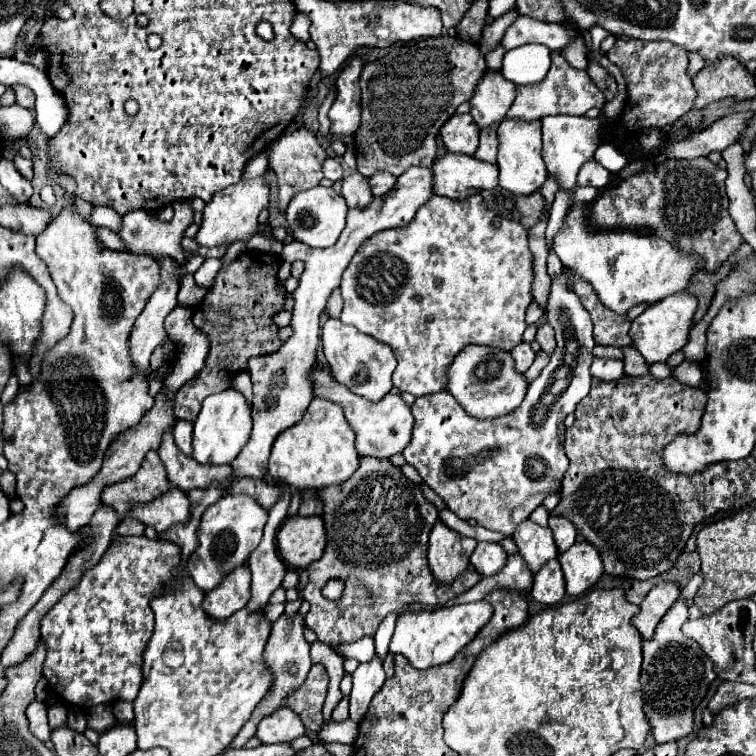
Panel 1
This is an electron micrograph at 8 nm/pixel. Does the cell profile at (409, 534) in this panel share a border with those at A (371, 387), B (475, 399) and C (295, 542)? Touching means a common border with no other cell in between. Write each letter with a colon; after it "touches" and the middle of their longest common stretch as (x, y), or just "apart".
A: apart
B: apart
C: touches (325, 543)

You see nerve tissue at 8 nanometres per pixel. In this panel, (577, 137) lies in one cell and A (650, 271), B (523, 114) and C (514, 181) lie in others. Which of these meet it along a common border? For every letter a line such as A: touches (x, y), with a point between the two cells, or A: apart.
A: touches (577, 205)
B: touches (563, 114)
C: touches (541, 149)

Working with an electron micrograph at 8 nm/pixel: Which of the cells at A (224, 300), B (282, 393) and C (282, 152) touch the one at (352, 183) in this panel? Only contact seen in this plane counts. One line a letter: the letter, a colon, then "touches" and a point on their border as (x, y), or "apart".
A: apart
B: touches (362, 208)
C: apart

